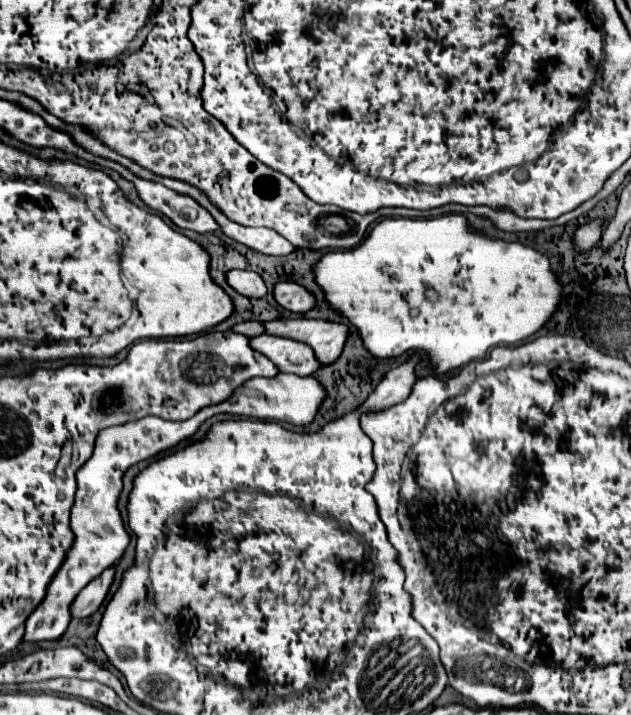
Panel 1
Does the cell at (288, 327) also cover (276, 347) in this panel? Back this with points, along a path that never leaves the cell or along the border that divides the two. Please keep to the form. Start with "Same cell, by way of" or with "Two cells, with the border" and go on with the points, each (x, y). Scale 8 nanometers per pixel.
Two cells, with the border (266, 333), (279, 337), (283, 336), (284, 338), (290, 338), (290, 340), (307, 344), (310, 348), (314, 349), (319, 363), (323, 365)

